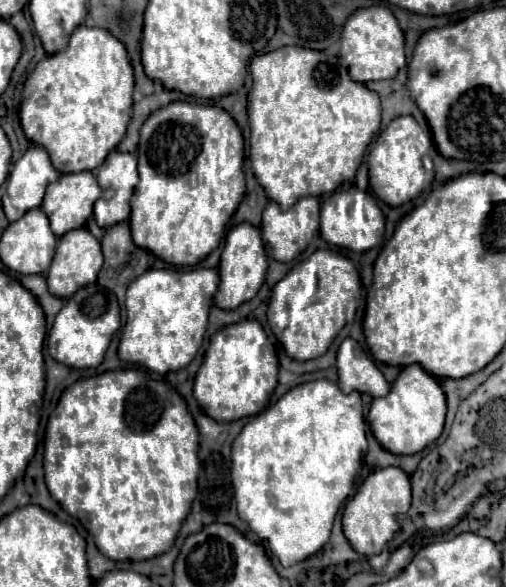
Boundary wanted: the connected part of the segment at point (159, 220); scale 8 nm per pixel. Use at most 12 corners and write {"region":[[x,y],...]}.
{"region":[[173,101],[137,149],[133,243],[197,265],[245,193],[223,107]]}

